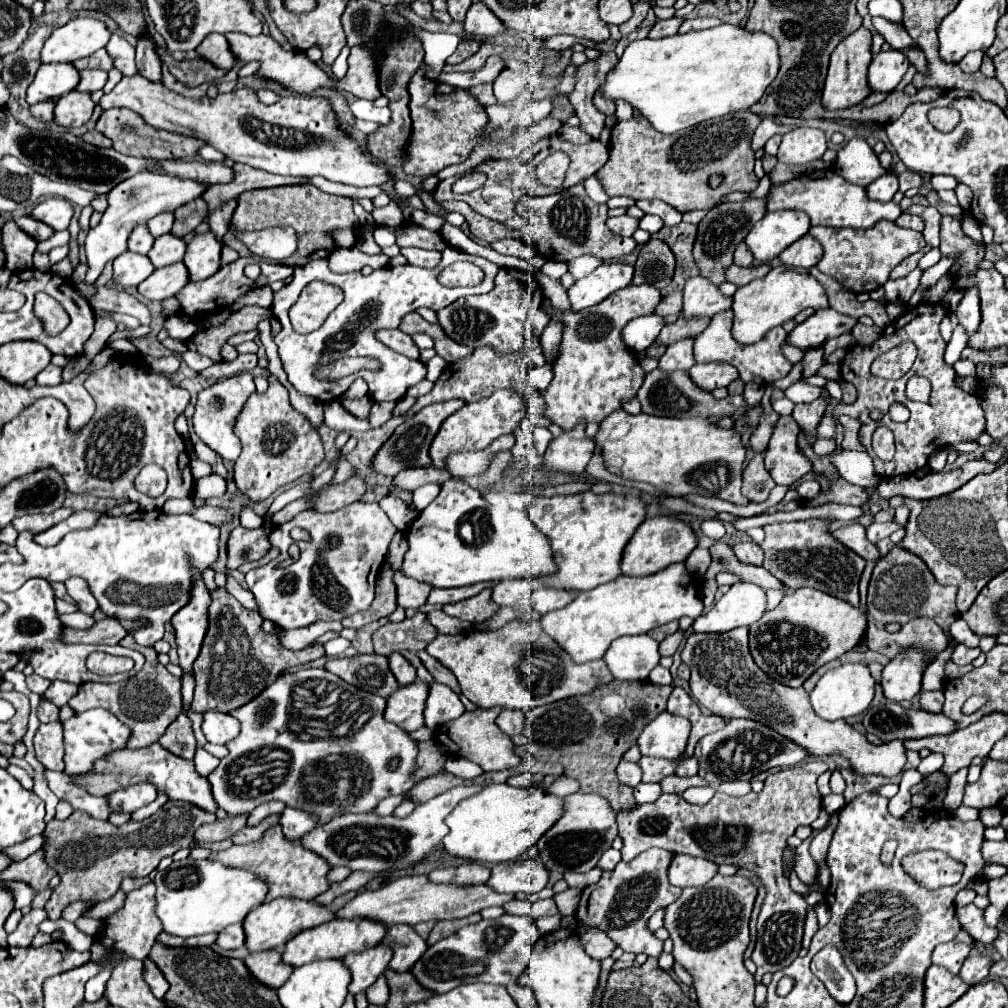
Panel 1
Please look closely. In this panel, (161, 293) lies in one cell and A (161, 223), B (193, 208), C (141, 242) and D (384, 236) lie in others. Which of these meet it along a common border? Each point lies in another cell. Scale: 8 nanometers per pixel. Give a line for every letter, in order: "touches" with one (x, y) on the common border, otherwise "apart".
A: apart
B: apart
C: apart
D: apart

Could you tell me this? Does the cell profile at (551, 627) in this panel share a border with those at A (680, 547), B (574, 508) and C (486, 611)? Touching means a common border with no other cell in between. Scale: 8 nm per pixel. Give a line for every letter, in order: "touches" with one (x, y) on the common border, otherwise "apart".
A: touches (654, 572)
B: touches (600, 584)
C: apart

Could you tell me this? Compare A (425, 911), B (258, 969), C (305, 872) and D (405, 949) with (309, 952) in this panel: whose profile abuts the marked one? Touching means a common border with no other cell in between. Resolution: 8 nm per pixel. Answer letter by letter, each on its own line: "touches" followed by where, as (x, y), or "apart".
A: touches (364, 917)
B: touches (285, 961)
C: apart
D: touches (385, 933)

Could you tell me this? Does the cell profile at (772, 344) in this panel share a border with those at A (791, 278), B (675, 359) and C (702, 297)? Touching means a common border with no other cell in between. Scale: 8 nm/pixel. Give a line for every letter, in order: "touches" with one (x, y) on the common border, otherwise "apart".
A: touches (747, 343)
B: touches (692, 351)
C: touches (721, 311)

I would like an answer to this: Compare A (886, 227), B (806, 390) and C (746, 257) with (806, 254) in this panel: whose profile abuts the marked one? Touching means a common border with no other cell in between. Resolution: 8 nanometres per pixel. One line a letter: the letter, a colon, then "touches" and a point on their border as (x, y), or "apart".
A: touches (821, 246)
B: apart
C: apart

